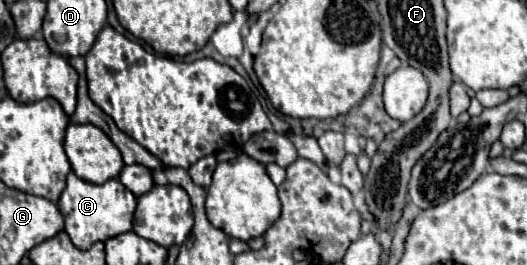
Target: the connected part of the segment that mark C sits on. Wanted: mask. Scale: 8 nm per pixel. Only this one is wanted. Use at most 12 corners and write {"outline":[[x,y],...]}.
{"outline":[[69,173],[57,205],[73,245],[131,231],[135,195],[119,179]]}

